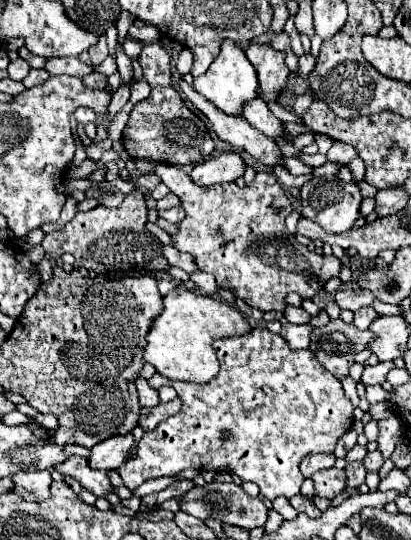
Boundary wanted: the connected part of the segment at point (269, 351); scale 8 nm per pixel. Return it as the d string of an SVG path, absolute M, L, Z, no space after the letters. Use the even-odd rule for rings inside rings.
M256 327L256 329L252 329L250 333L240 335L240 337L220 339L220 341L214 343L214 347L216 347L216 351L218 351L220 373L218 373L218 377L214 377L210 383L198 385L198 383L170 381L170 379L166 379L166 377L160 377L158 373L154 373L154 375L148 379L148 383L154 385L154 387L156 387L156 385L158 385L158 387L162 387L162 385L172 385L172 387L178 391L178 397L182 399L182 411L180 411L178 415L168 417L166 421L162 421L154 431L144 433L144 437L142 437L140 443L138 443L136 455L134 455L130 461L126 461L126 463L118 469L120 475L122 475L122 479L124 479L124 485L126 485L128 489L136 489L136 487L140 487L142 483L146 483L146 481L150 481L150 479L166 477L166 475L178 475L178 473L184 471L184 469L198 469L198 471L202 471L202 469L204 469L204 471L212 469L212 471L220 471L220 473L238 475L242 481L254 481L254 483L260 487L260 493L262 493L266 499L270 499L270 501L272 501L274 497L280 497L280 495L290 499L292 495L300 493L300 485L302 485L302 481L304 481L304 477L302 477L302 473L300 473L300 461L302 461L308 453L312 453L312 455L316 455L316 453L332 453L334 447L336 447L336 443L338 443L338 439L352 427L352 421L354 421L352 409L354 409L354 407L352 407L350 399L344 395L342 383L340 383L328 369L324 369L324 365L320 365L320 361L316 361L316 353L312 353L312 351L288 349L288 341L284 341L284 337L280 337L280 335L270 333L266 327ZM222 431L230 431L230 439L222 439Z

